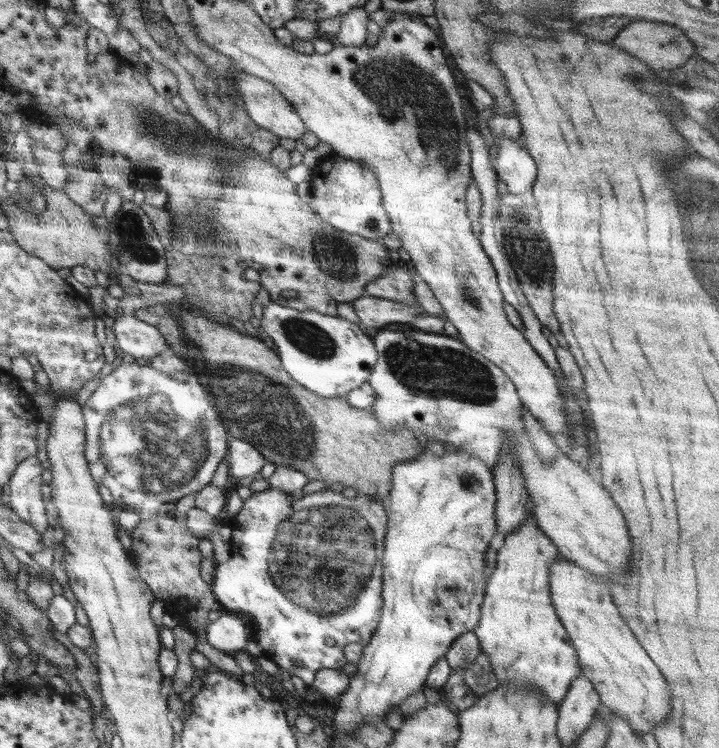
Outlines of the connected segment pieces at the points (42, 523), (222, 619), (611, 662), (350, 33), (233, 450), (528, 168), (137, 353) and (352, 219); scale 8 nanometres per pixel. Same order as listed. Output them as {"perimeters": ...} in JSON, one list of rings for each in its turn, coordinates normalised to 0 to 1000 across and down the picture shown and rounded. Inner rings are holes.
{"perimeters":[[[[51,610],[36,612],[25,620],[11,647],[13,676],[33,697],[42,701],[50,714],[64,711],[64,687],[58,663],[58,634],[65,634]]],[[[309,817],[302,829],[291,832],[285,840],[285,854],[299,868],[323,873],[339,868],[345,860],[344,836],[325,818]]],[[[777,741],[766,754],[766,801],[801,868],[808,900],[822,909],[837,943],[873,964],[883,979],[904,979],[935,949],[928,909],[861,822],[853,797],[816,762]]],[[[495,9],[484,15],[474,27],[473,40],[462,53],[465,61],[503,61],[509,59],[509,31],[512,29],[512,19],[506,9]]],[[[331,586],[320,587],[314,611],[318,634],[330,640],[352,639],[373,618],[356,599]]],[[[701,180],[691,184],[693,199],[686,221],[691,238],[704,245],[707,257],[718,263],[741,253],[747,219],[737,205],[723,195],[722,186]]],[[[164,420],[157,439],[168,471],[186,479],[210,480],[234,464],[228,448],[216,436],[186,421]]],[[[463,203],[431,227],[428,242],[433,263],[427,273],[465,305],[523,322],[531,322],[545,309],[542,293],[534,281],[529,247],[517,223]]]]}

